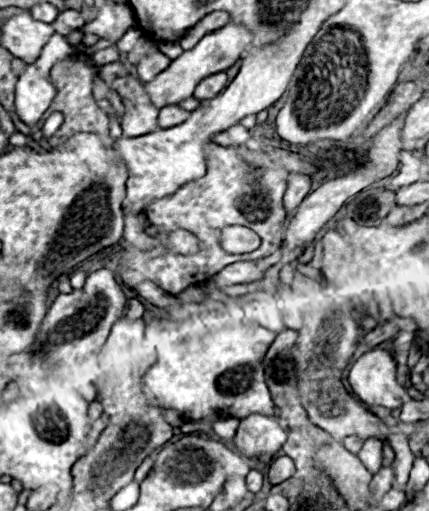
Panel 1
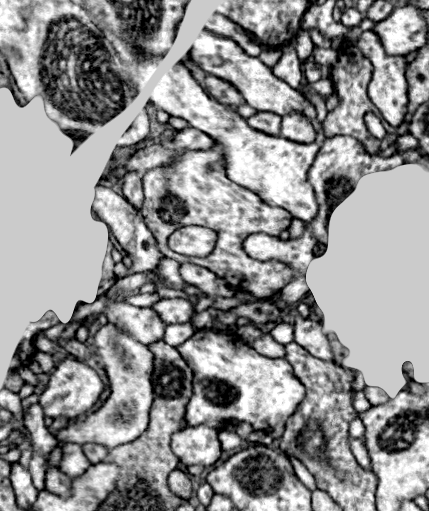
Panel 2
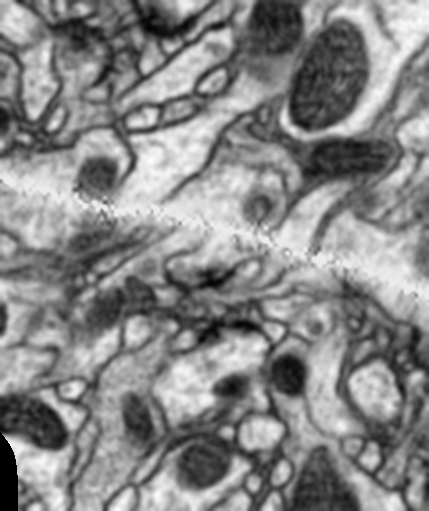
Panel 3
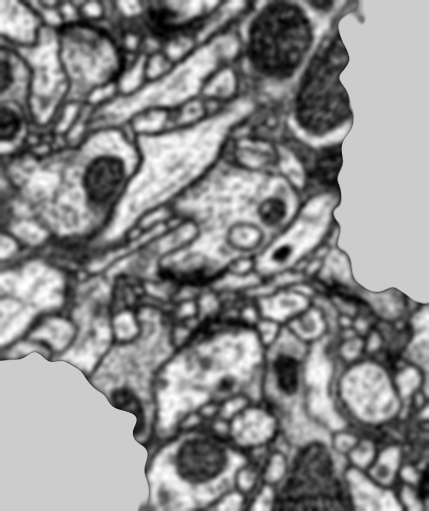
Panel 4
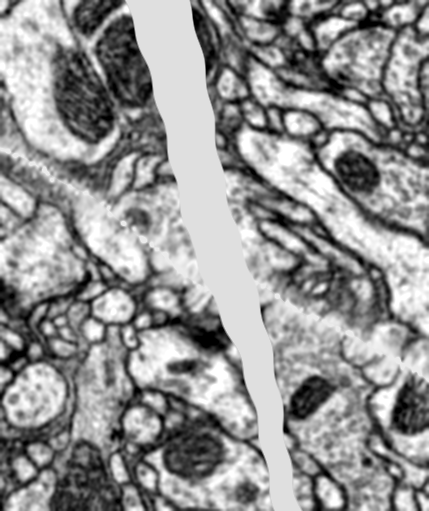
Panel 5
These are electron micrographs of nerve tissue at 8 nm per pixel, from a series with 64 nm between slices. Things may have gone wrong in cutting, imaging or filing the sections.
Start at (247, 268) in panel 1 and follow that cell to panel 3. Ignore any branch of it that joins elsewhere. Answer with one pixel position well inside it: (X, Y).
(250, 270)

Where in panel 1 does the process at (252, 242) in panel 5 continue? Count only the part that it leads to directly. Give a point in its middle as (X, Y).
(242, 187)

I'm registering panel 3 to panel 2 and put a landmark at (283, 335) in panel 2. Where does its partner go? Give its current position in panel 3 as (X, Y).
(168, 329)

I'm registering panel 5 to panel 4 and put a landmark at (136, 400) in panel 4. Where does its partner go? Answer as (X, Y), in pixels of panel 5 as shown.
(298, 392)

